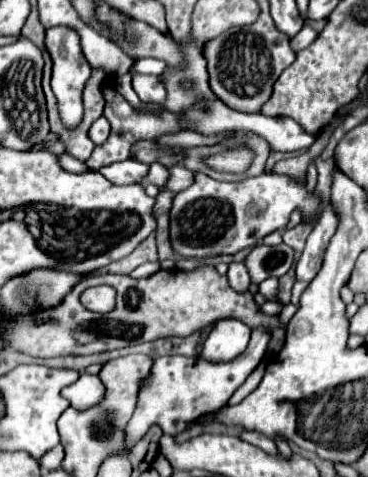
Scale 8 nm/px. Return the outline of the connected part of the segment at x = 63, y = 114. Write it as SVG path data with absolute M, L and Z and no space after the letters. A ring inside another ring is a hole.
M53 26L53 28L47 30L47 36L45 36L45 46L47 46L53 62L51 88L57 99L61 122L69 130L73 126L77 126L77 122L81 122L81 118L83 118L83 102L81 102L80 108L80 98L82 97L85 80L91 74L91 66L81 52L79 40L81 40L79 32L69 28L69 26Z

